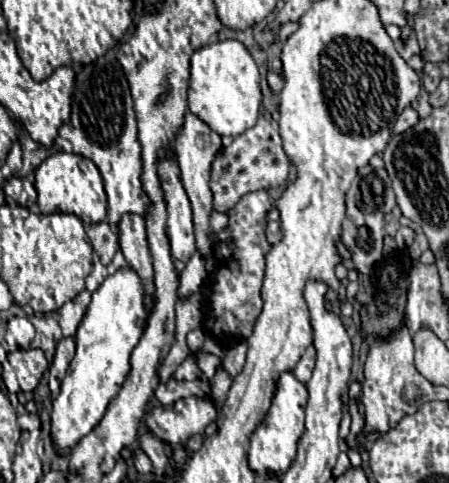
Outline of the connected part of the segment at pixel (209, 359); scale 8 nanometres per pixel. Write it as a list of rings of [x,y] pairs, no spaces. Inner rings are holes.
[[[198,353],[198,367],[200,367],[200,373],[202,373],[202,379],[204,381],[210,381],[218,369],[218,365],[222,363],[220,357],[216,355],[210,355],[210,353]]]

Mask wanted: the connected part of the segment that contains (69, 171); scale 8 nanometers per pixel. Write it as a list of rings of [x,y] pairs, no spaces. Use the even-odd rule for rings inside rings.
[[[64,151],[50,155],[36,169],[34,187],[38,191],[38,205],[44,215],[58,213],[58,211],[72,213],[72,215],[80,217],[84,225],[94,225],[94,223],[100,223],[106,219],[108,203],[106,203],[106,193],[104,193],[100,171],[90,159],[86,159],[82,155],[64,153]]]

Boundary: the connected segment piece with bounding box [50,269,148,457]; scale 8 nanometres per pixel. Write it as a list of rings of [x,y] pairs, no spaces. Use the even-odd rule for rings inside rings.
[[[120,269],[106,277],[100,289],[92,295],[90,307],[76,335],[76,355],[68,367],[68,375],[62,381],[60,395],[52,403],[50,413],[52,441],[60,457],[70,453],[76,443],[102,421],[110,401],[126,381],[132,349],[138,345],[148,319],[142,299],[144,287],[132,269]]]

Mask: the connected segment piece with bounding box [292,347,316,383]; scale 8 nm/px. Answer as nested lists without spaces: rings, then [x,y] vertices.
[[[308,347],[308,349],[304,351],[302,359],[298,361],[296,369],[292,371],[292,373],[294,373],[294,377],[296,377],[298,381],[306,383],[306,381],[310,379],[310,375],[312,375],[312,369],[314,369],[314,363],[316,363],[316,349],[314,349],[314,347]]]

